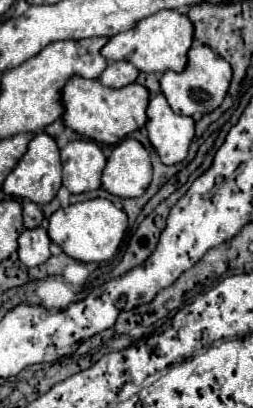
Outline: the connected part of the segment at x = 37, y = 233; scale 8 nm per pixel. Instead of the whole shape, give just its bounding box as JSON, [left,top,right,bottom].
[18,229,50,267]

